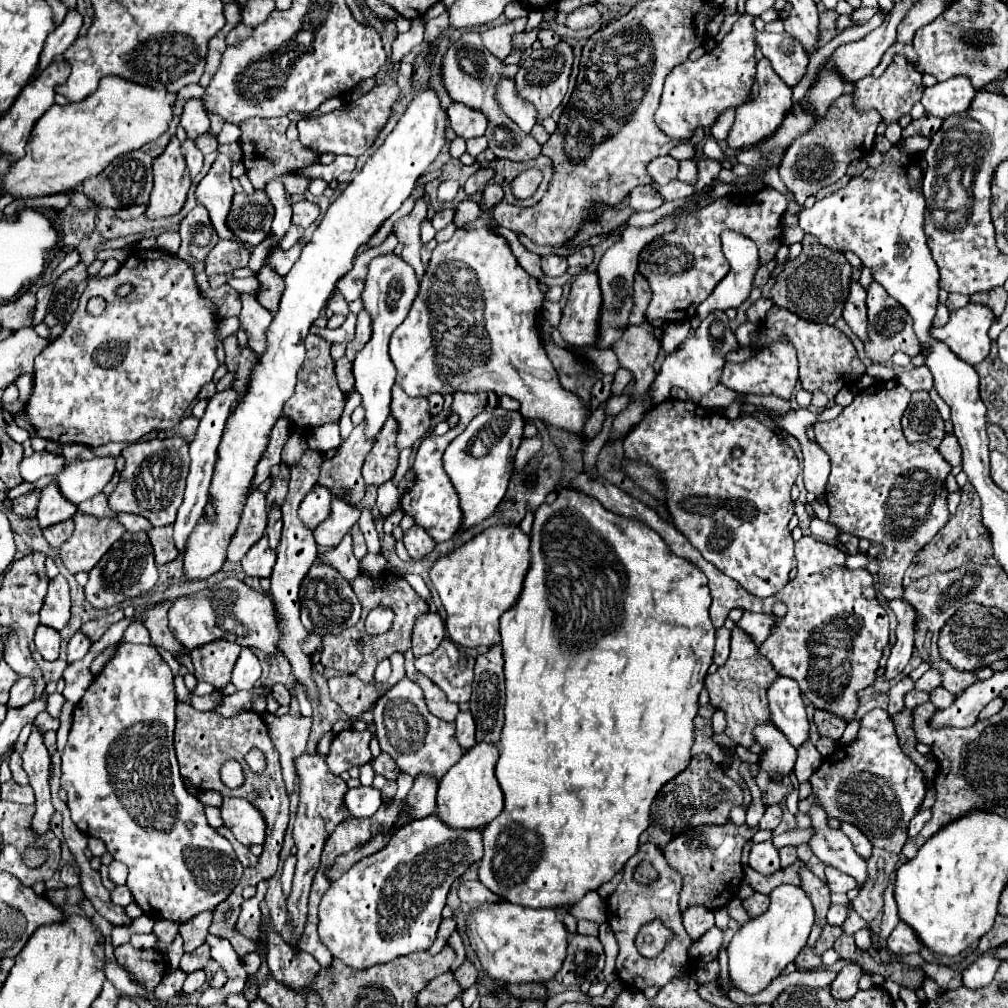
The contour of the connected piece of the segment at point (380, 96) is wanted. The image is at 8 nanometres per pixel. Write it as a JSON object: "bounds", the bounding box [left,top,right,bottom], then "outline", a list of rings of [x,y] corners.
{"bounds":[297,85,401,157],"outline":[[[375,85],[369,93],[361,95],[357,101],[347,101],[343,109],[337,109],[321,117],[309,117],[299,121],[297,123],[299,141],[305,147],[311,147],[319,153],[361,157],[375,143],[379,131],[387,125],[391,117],[391,109],[399,97],[401,97],[401,89],[397,85]]]}

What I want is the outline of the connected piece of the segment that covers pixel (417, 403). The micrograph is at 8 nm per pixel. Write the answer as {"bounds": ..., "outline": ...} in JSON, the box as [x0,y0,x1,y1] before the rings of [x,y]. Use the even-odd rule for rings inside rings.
{"bounds":[391,385,431,451],"outline":[[[393,385],[393,401],[391,413],[399,423],[397,445],[399,451],[405,447],[413,447],[429,429],[431,413],[427,405],[427,397],[407,397],[401,385]]]}

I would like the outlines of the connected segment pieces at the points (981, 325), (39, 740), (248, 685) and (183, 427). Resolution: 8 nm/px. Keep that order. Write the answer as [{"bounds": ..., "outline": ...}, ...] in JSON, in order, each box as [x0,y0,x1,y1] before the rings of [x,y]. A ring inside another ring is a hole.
[{"bounds":[931,305,995,365],"outline":[[[965,305],[961,309],[951,311],[947,325],[931,327],[931,337],[937,341],[945,341],[945,345],[965,363],[977,365],[981,363],[991,347],[987,331],[995,315],[985,305]]]},{"bounds":[21,727,55,833],"outline":[[[35,727],[31,729],[21,759],[23,759],[23,769],[29,775],[29,785],[35,791],[37,813],[33,817],[33,829],[35,833],[45,833],[49,829],[49,819],[55,813],[55,807],[51,805],[51,791],[49,791],[51,757],[47,753],[47,747],[43,745],[43,733],[39,733],[39,729]]]},{"bounds":[231,649,261,691],"outline":[[[243,649],[237,663],[235,663],[235,669],[233,669],[233,679],[231,683],[241,691],[251,691],[257,683],[257,679],[261,677],[261,663],[259,659],[255,657],[255,653],[251,649]]]},{"bounds":[179,417,199,439],"outline":[[[185,417],[181,423],[179,423],[179,435],[185,437],[185,439],[191,439],[197,431],[197,425],[199,421],[195,417]]]}]

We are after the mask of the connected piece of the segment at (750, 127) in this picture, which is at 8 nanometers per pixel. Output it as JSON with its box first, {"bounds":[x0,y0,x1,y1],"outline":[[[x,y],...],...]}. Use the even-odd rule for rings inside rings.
{"bounds":[727,59,791,151],"outline":[[[761,59],[757,63],[757,77],[755,77],[755,83],[751,89],[751,97],[745,105],[741,105],[737,109],[735,123],[727,137],[727,145],[731,149],[739,149],[739,151],[759,145],[761,141],[765,141],[779,129],[779,125],[783,123],[783,117],[789,109],[791,109],[791,87],[783,85],[783,81],[771,69],[771,63],[767,59]]]}

